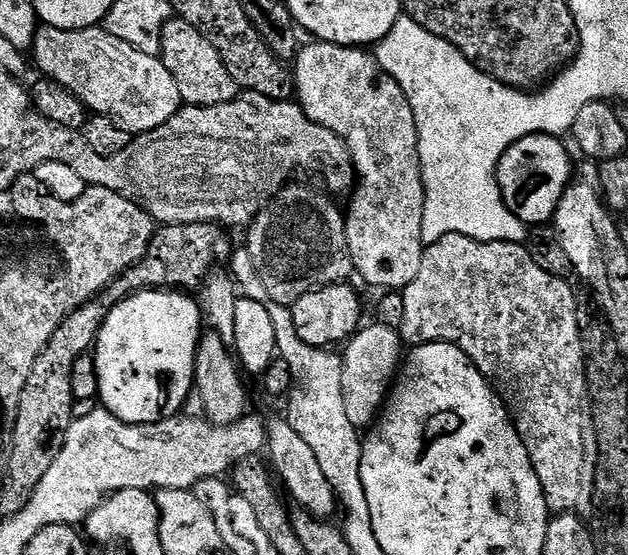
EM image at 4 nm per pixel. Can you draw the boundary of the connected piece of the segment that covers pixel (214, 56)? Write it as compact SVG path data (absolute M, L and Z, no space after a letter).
M172 17L166 22L160 58L164 69L168 69L176 80L176 89L180 89L183 104L191 107L224 105L240 94L237 81L232 73L228 73L228 65L224 65L220 53L216 53L216 45L212 45L204 33L196 33L195 27L188 25L188 21Z

